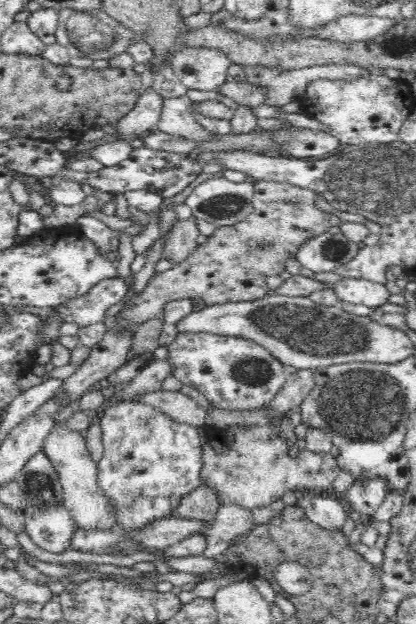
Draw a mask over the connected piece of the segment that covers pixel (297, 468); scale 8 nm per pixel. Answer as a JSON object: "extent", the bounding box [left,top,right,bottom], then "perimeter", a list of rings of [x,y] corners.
{"extent":[200,369,341,511],"perimeter":[[[297,369],[296,373],[287,377],[286,383],[282,389],[276,393],[276,397],[270,401],[268,408],[274,410],[272,418],[274,421],[268,421],[264,425],[226,425],[218,429],[205,427],[204,434],[206,437],[202,439],[202,469],[200,473],[200,485],[216,491],[221,506],[236,504],[250,511],[256,507],[268,507],[282,499],[287,491],[313,491],[323,494],[332,494],[334,480],[337,478],[338,472],[341,470],[336,457],[332,452],[315,453],[315,451],[299,450],[298,454],[290,454],[288,450],[290,441],[283,439],[280,433],[279,421],[288,415],[296,406],[301,406],[302,402],[310,395],[315,384],[315,370]]]}

